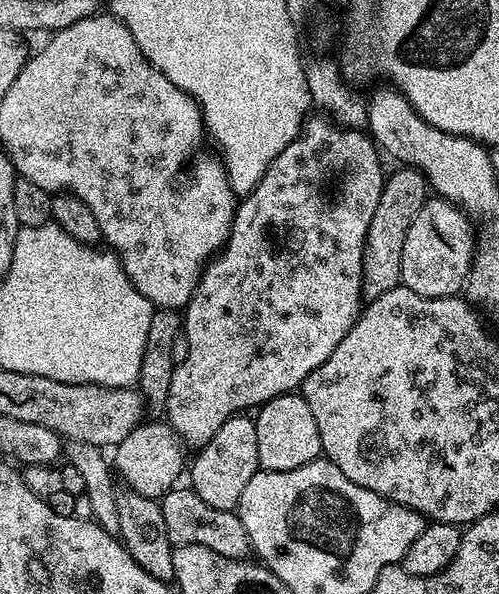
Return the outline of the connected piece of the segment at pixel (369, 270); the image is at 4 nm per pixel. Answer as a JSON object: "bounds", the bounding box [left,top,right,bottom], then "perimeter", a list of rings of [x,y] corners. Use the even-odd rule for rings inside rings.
{"bounds":[362,166,430,301],"perimeter":[[[407,166],[397,169],[397,172],[387,173],[382,198],[378,198],[378,206],[374,206],[374,218],[370,218],[370,230],[366,234],[362,258],[362,296],[365,301],[372,300],[378,294],[386,294],[386,290],[400,284],[402,246],[406,243],[406,230],[410,230],[410,222],[418,218],[418,210],[422,210],[422,206],[430,198],[428,179],[420,171]]]}

